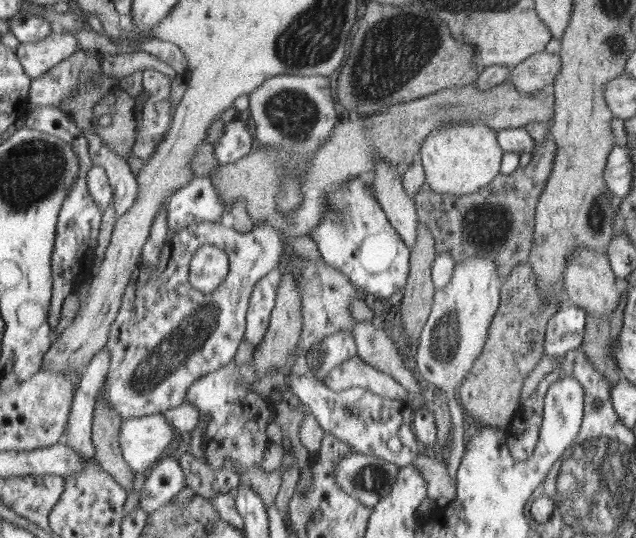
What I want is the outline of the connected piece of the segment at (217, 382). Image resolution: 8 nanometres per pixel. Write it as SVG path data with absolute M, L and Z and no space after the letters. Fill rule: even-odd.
M234 361L228 363L229 367L218 368L215 372L207 373L200 380L196 380L188 389L184 404L192 404L200 411L200 416L210 417L206 423L206 429L202 433L202 451L204 462L208 468L215 472L222 469L224 460L230 458L238 470L246 472L254 465L261 467L262 457L268 445L268 421L272 415L272 403L268 397L258 395L252 391L250 385L258 383L259 377L253 361L236 365ZM227 373L230 379L227 379ZM242 379L242 384L238 381Z

